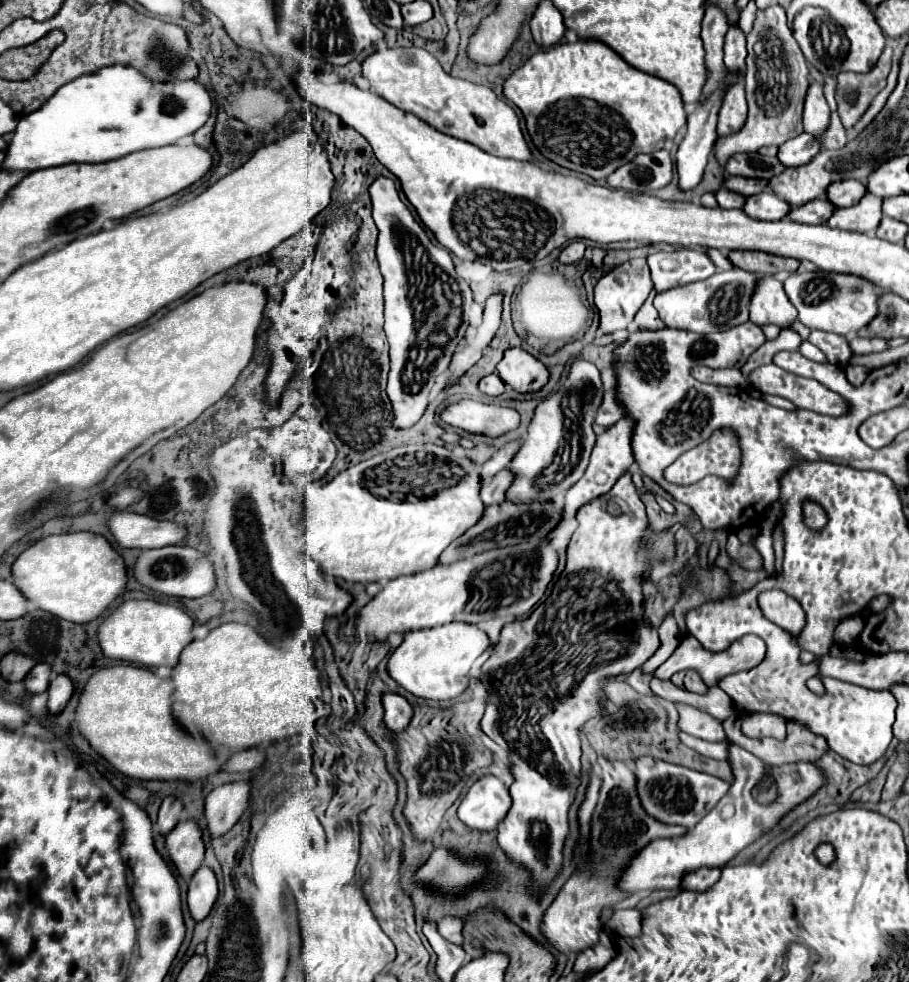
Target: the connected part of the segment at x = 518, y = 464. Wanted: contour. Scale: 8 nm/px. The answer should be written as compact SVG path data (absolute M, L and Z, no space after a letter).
M575 361L569 377L535 409L527 439L511 461L511 471L517 471L517 483L507 491L509 499L563 499L565 491L583 477L595 445L593 421L601 405L601 395L603 383L599 369L589 361Z

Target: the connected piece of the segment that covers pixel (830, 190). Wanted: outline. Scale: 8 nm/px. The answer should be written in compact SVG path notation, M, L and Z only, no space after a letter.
M853 179L835 181L827 187L827 201L833 203L835 207L851 207L865 193L867 191L865 191L865 185L861 181L853 181Z

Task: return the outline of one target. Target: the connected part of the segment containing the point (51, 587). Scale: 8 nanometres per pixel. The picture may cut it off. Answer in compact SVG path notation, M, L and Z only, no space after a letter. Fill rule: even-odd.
M63 533L39 539L13 563L13 583L39 609L73 623L89 623L103 615L127 589L125 559L97 533Z

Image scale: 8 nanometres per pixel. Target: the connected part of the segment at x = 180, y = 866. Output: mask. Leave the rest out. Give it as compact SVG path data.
M193 819L179 821L177 827L167 835L165 847L179 875L185 879L189 879L203 865L205 845L201 839L201 829Z

